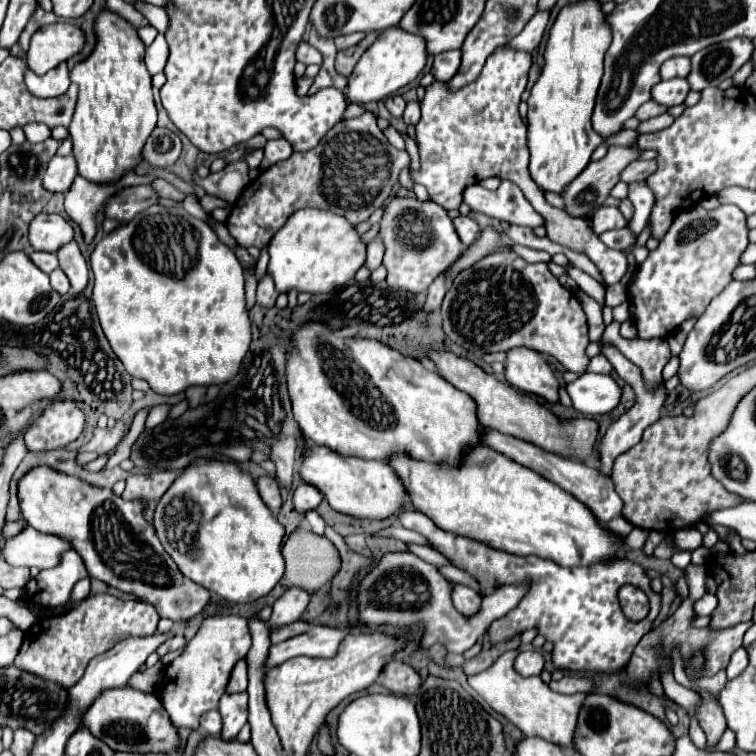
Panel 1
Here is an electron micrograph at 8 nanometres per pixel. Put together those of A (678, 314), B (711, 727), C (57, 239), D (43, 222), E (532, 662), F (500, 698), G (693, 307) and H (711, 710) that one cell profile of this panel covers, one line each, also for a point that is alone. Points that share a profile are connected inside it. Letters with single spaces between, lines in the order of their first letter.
A G
B H
C D
E
F

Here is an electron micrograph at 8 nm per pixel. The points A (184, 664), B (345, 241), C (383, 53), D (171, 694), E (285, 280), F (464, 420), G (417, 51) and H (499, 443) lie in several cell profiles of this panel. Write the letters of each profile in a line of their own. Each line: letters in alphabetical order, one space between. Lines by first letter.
A D
B E
C G
F
H

